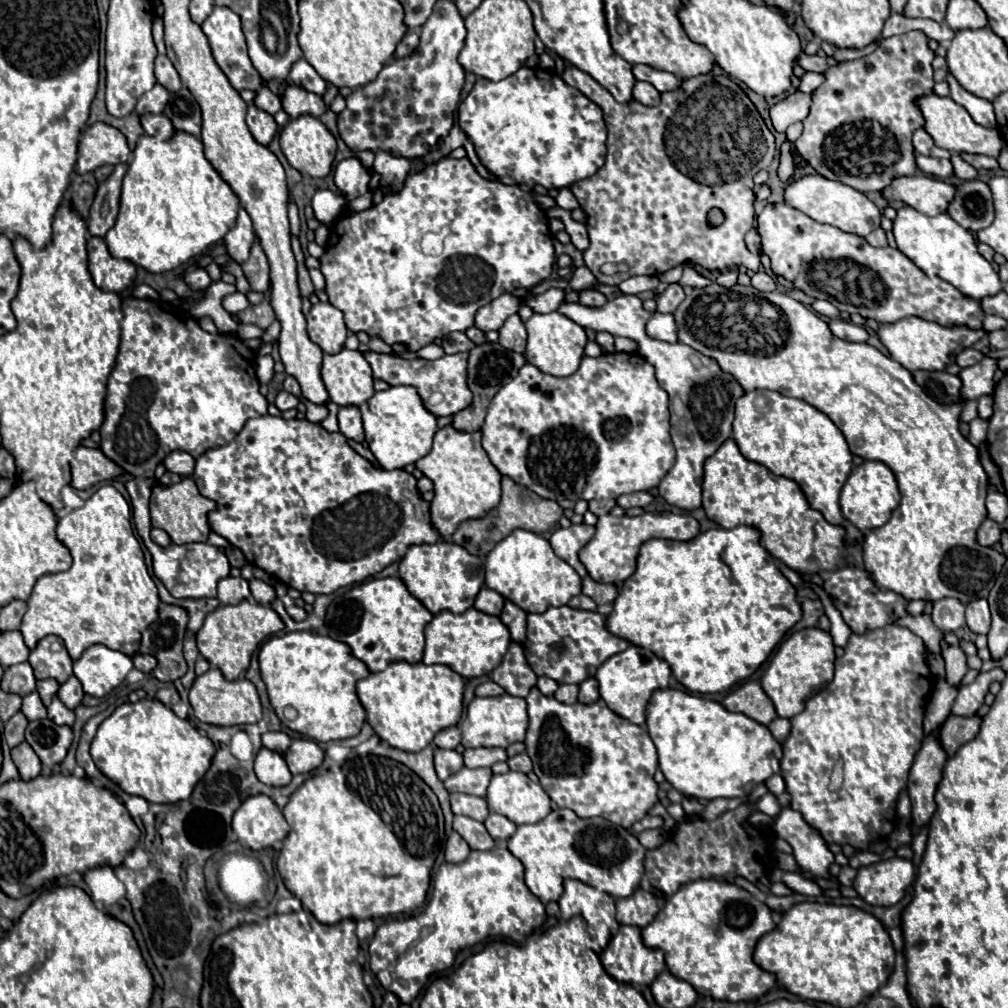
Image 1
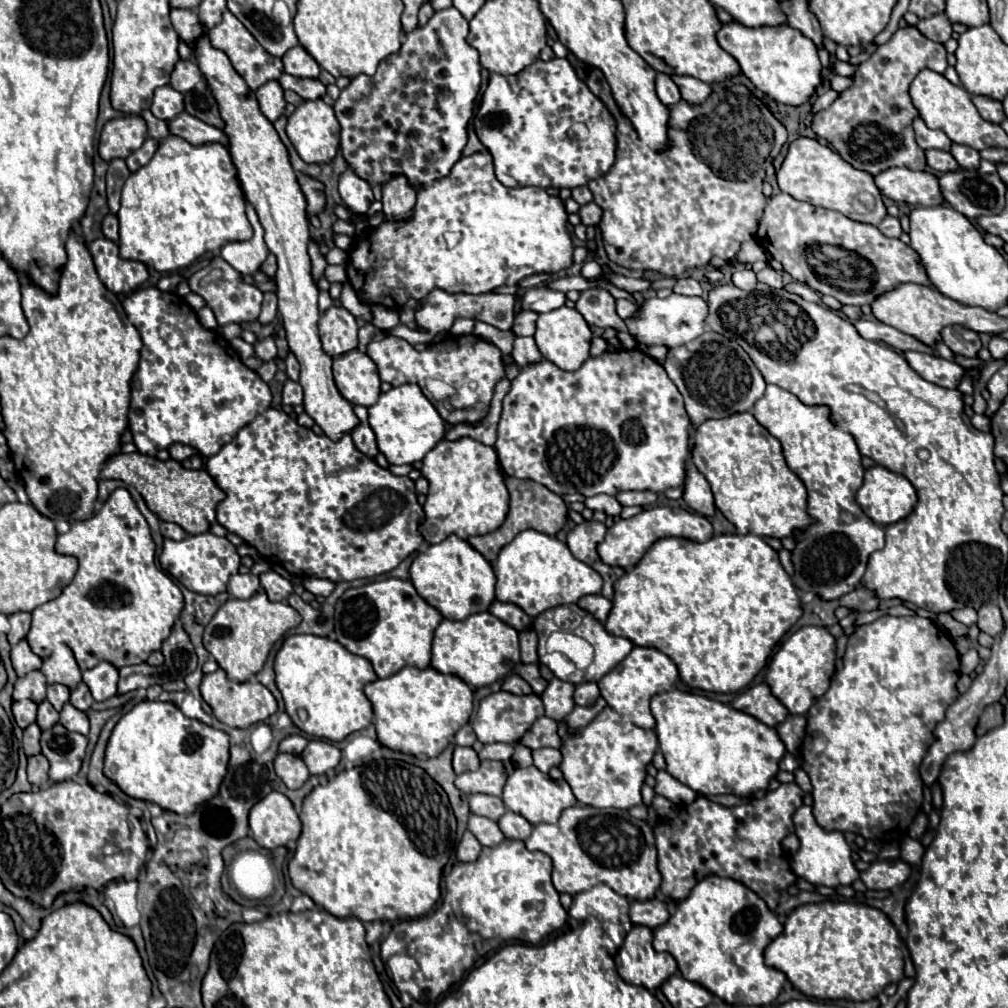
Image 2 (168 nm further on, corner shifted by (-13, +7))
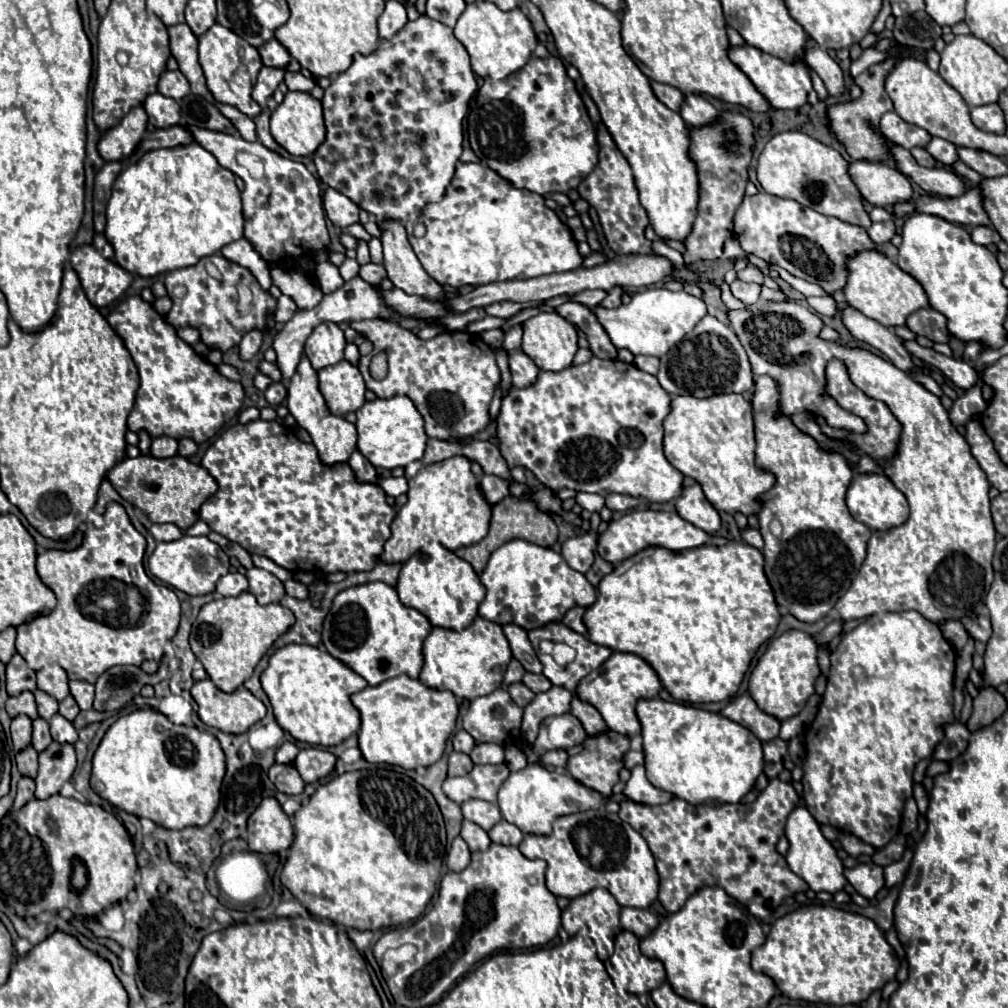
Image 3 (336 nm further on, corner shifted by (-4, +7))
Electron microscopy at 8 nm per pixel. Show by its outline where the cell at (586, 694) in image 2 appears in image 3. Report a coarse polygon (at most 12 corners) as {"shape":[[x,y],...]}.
{"shape":[[572,698],[570,712],[582,722],[588,736],[608,730],[592,704]]}

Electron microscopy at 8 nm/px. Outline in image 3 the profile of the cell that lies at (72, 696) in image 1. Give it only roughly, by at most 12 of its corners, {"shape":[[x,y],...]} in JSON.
{"shape":[[72,696],[60,702],[60,714],[70,722],[80,708]]}

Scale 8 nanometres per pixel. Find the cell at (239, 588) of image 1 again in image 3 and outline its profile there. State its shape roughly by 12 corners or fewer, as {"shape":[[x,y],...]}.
{"shape":[[226,574],[216,582],[220,596],[238,596],[248,590],[244,574]]}

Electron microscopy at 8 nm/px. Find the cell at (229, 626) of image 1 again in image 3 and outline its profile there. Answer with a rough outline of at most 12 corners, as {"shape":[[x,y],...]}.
{"shape":[[250,592],[212,600],[190,646],[208,678],[234,692],[292,624]]}

